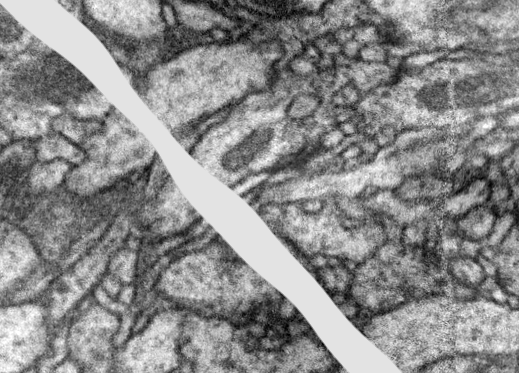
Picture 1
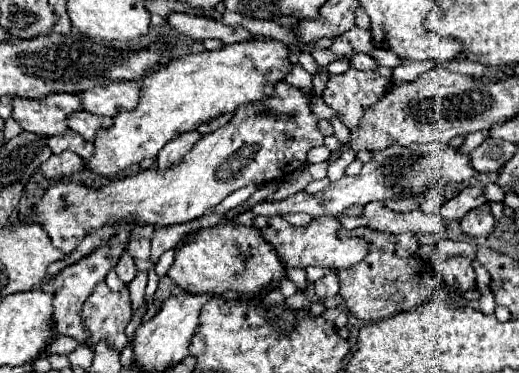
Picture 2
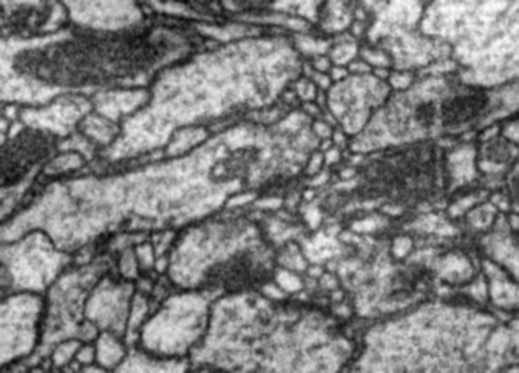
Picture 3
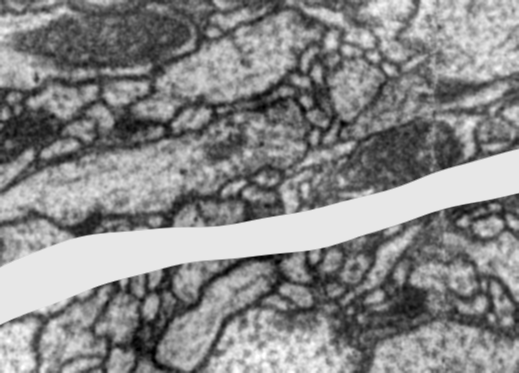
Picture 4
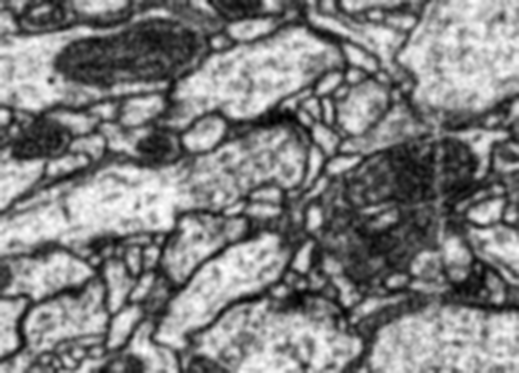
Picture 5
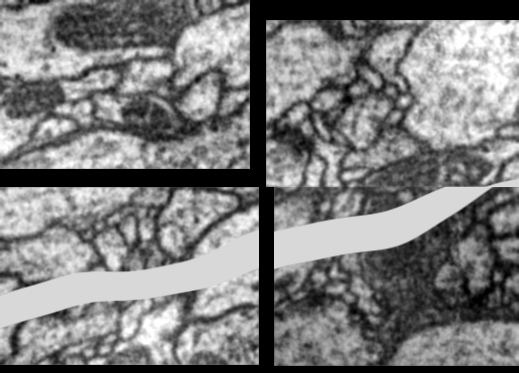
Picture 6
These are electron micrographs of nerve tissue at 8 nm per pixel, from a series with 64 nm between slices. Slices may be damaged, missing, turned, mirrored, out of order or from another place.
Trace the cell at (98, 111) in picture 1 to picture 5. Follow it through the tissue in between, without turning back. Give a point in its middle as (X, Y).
(139, 111)

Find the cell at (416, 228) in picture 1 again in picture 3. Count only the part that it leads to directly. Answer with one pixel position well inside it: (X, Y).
(402, 244)

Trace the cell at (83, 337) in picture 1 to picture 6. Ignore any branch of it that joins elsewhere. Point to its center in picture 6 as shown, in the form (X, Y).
(114, 252)

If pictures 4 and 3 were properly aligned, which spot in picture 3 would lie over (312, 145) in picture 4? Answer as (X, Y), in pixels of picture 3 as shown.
(316, 158)

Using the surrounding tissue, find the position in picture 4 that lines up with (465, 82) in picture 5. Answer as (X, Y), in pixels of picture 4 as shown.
(461, 71)

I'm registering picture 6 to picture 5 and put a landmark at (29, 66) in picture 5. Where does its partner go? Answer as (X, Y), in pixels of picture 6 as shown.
(14, 33)

